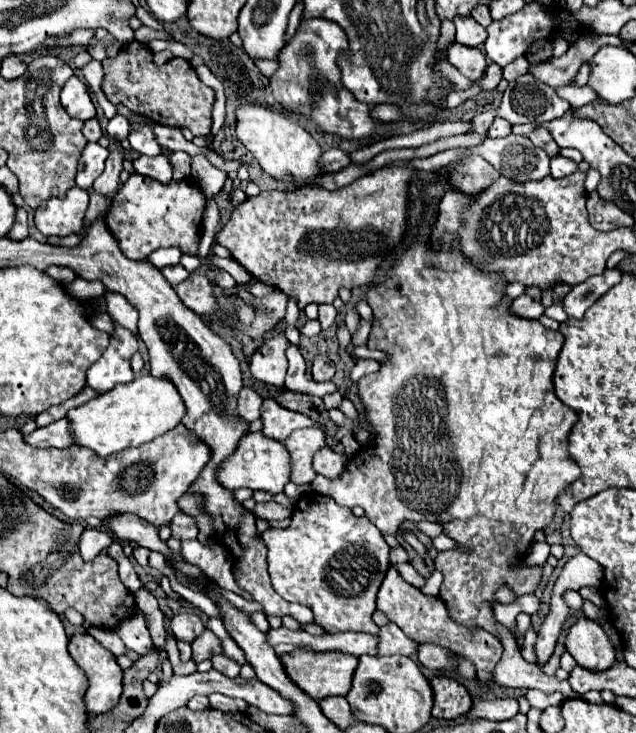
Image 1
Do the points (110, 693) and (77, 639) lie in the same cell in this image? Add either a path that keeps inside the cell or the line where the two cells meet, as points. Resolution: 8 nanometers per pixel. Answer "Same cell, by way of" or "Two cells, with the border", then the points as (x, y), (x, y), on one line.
Same cell, by way of (103, 664)

